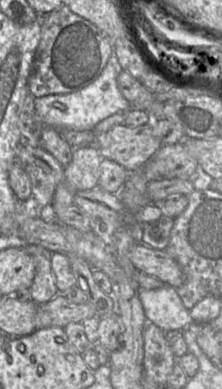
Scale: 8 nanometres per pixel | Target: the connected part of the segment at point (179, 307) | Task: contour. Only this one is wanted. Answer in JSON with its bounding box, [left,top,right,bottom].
[140,285,193,332]

